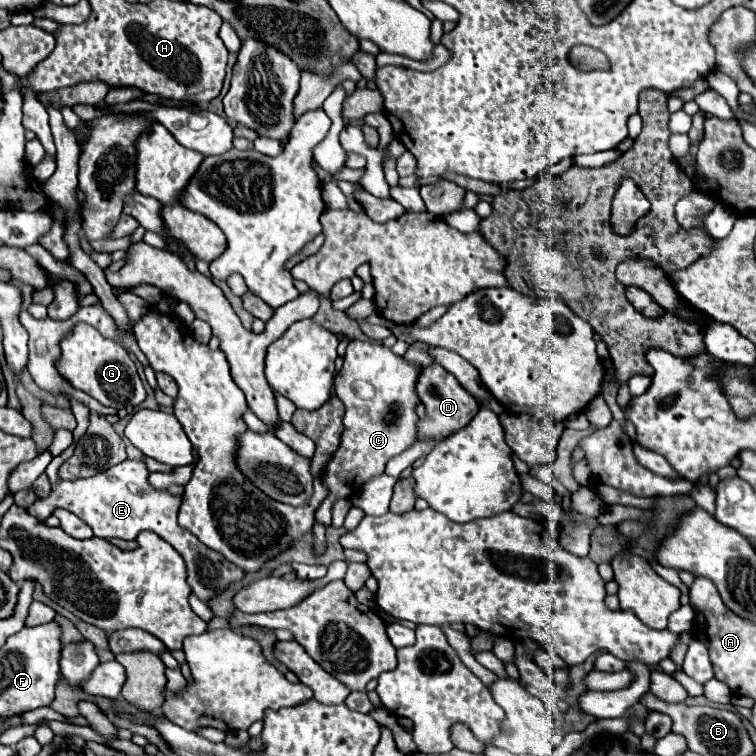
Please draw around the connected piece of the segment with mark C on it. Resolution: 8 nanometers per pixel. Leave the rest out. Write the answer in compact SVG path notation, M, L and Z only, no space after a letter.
M351 340L345 352L343 368L335 374L335 394L345 406L343 436L339 448L319 472L321 484L327 488L327 498L319 504L315 520L329 526L331 508L341 498L351 498L359 486L385 472L387 462L413 446L417 440L419 416L415 406L421 402L415 384L423 372L403 356L397 356L389 346L375 340Z

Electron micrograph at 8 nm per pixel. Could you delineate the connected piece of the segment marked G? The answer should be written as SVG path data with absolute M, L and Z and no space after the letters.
M79 324L63 342L61 342L61 360L57 362L57 368L61 376L71 380L71 384L87 394L91 394L95 400L99 400L105 406L123 408L123 406L139 406L147 392L143 388L143 382L137 374L137 368L133 360L129 358L127 350L113 340L103 338L93 326Z

